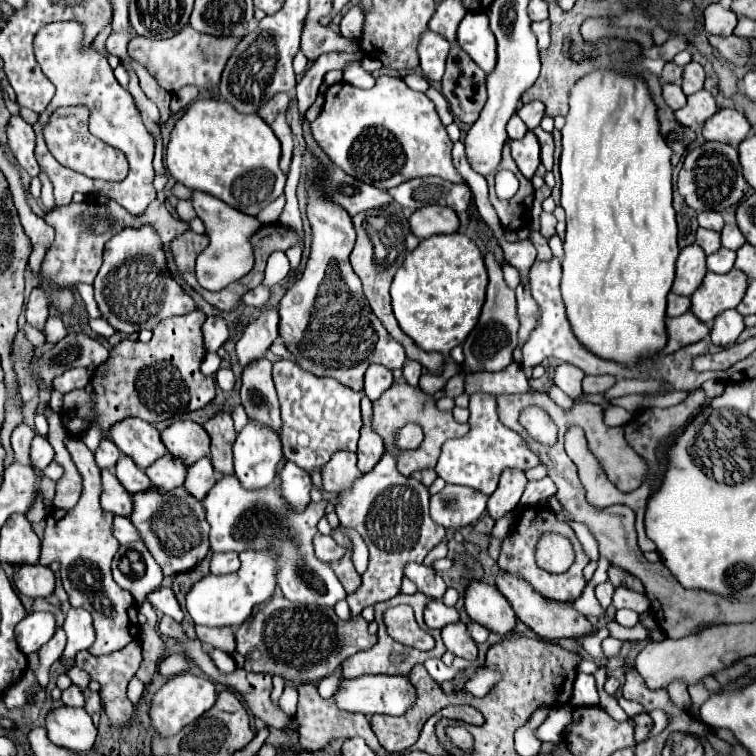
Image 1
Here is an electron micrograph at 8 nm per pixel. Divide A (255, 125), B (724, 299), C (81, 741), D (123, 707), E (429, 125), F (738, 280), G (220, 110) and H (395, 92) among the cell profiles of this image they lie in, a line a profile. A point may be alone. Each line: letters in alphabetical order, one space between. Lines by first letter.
A G
B F
C
D
E H

